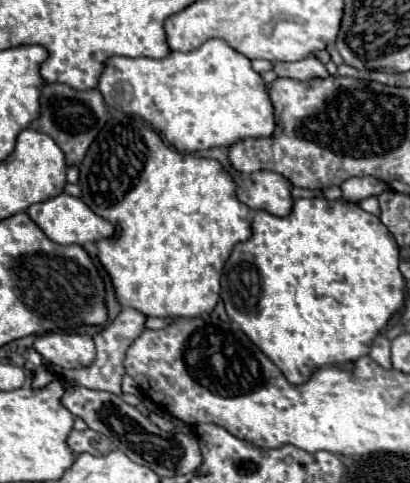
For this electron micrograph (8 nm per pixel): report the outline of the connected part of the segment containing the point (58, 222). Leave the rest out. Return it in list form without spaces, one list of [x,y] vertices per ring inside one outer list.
[[[59,194],[47,202],[41,204],[33,204],[27,214],[31,216],[33,222],[39,224],[39,228],[47,234],[47,238],[51,238],[57,244],[69,246],[69,244],[87,244],[87,242],[99,242],[101,238],[109,238],[115,232],[115,226],[111,222],[107,222],[105,218],[97,216],[83,200],[73,198],[69,194]]]

